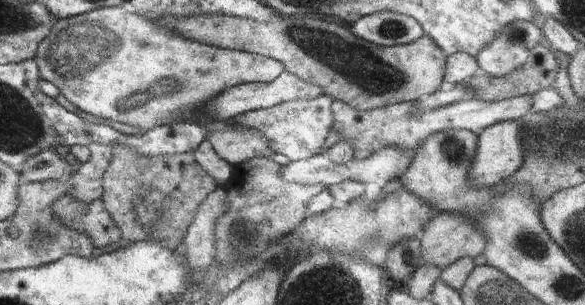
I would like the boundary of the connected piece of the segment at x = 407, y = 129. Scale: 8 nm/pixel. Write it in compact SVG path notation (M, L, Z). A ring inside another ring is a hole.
M552 87L541 89L531 95L521 95L501 101L482 101L476 98L464 98L446 106L421 109L418 102L396 103L375 109L359 111L351 104L334 100L331 104L333 128L343 134L341 141L352 139L355 142L353 158L366 160L370 155L387 148L398 149L401 153L410 153L423 143L431 134L448 129L468 129L480 134L482 129L502 121L518 121L525 114L549 111L564 106L558 91Z

